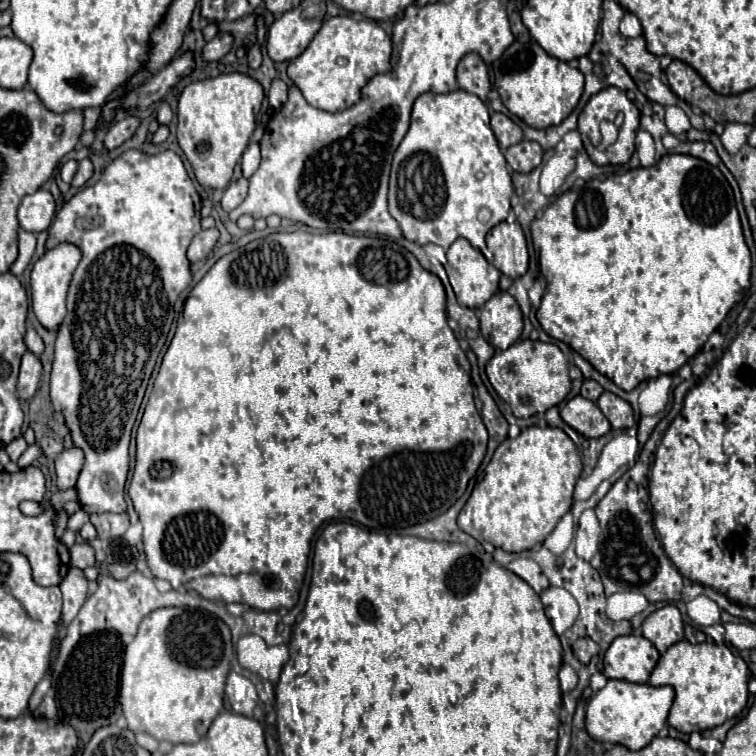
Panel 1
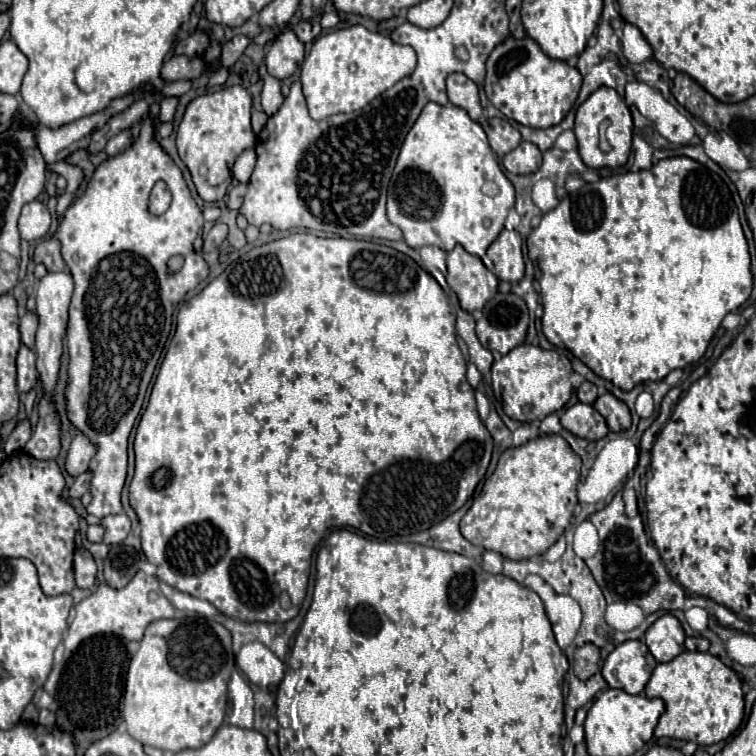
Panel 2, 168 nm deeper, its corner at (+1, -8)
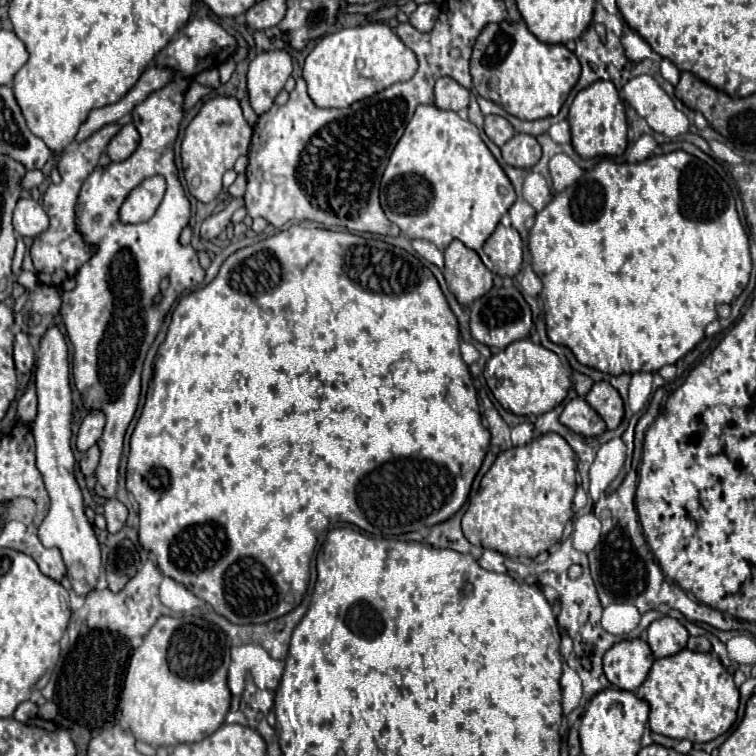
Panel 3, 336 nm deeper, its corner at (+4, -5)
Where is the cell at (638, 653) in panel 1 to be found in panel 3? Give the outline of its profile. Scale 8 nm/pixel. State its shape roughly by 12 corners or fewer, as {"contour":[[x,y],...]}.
{"contour":[[622,640],[604,654],[604,674],[634,692],[654,662],[646,640]]}

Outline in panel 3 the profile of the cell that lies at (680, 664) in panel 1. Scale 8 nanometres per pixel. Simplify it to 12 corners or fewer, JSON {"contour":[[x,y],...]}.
{"contour":[[712,654],[654,660],[636,696],[650,730],[710,742],[738,688]]}

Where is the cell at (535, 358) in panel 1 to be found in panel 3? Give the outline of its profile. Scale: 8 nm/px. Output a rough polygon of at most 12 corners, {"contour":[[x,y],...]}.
{"contour":[[528,338],[494,354],[484,378],[518,416],[568,396],[570,372]]}

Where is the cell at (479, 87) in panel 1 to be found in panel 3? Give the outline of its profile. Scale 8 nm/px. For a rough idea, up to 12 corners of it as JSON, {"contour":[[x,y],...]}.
{"contour":[[446,76],[434,84],[434,106],[468,108],[470,92]]}

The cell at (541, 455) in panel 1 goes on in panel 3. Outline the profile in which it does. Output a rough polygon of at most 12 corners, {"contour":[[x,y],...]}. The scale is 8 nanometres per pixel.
{"contour":[[554,432],[494,460],[464,536],[508,558],[560,542],[576,456]]}

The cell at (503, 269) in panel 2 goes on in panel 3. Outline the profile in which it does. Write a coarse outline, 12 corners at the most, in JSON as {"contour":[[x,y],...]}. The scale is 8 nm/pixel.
{"contour":[[498,224],[482,249],[489,270],[502,278],[518,274],[522,240]]}

